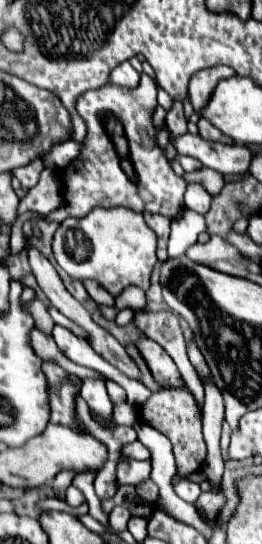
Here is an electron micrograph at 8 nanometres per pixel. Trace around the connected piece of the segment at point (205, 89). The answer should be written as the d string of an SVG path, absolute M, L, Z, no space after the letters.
M219 65L219 67L211 67L211 69L203 69L199 73L195 73L195 77L191 77L191 83L189 83L189 99L195 107L203 107L211 93L215 91L217 83L221 79L227 79L235 75L233 69L227 69L225 65Z

